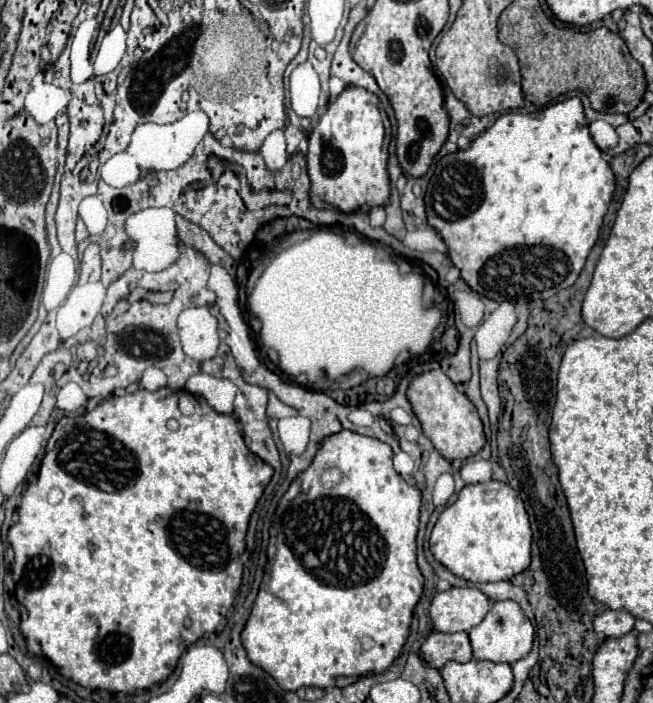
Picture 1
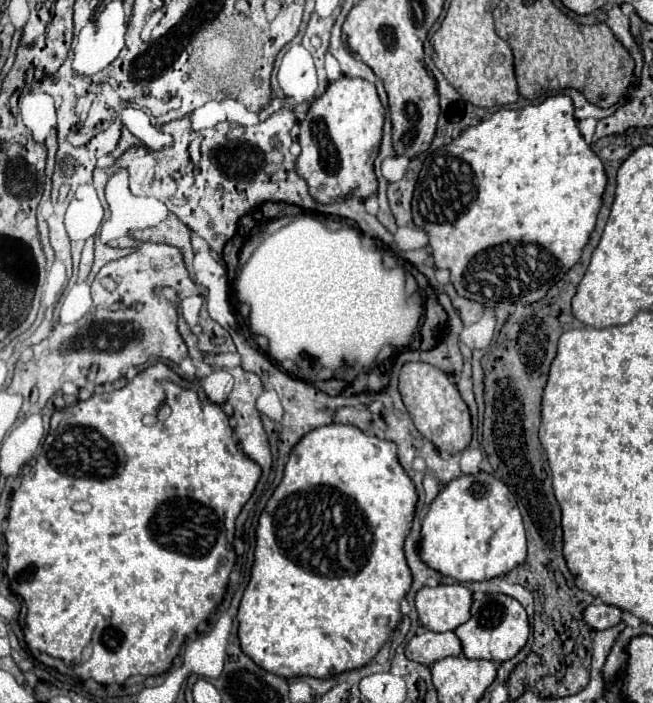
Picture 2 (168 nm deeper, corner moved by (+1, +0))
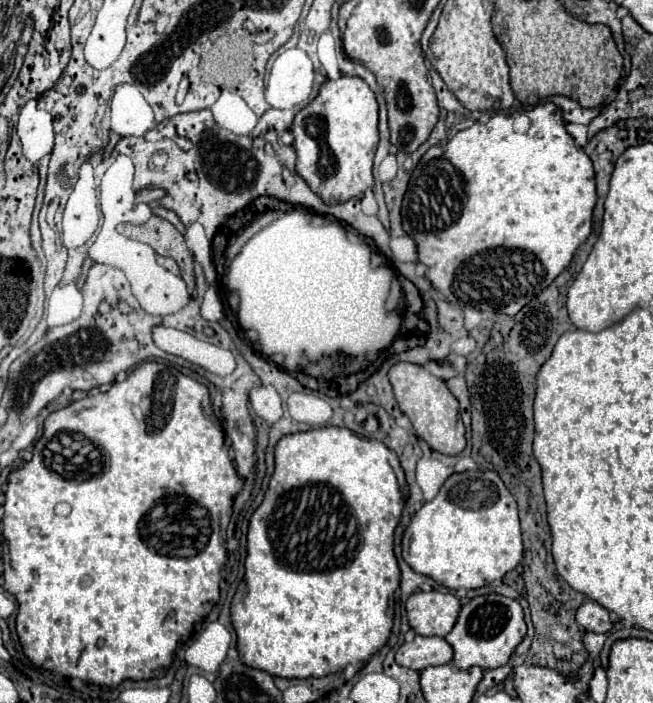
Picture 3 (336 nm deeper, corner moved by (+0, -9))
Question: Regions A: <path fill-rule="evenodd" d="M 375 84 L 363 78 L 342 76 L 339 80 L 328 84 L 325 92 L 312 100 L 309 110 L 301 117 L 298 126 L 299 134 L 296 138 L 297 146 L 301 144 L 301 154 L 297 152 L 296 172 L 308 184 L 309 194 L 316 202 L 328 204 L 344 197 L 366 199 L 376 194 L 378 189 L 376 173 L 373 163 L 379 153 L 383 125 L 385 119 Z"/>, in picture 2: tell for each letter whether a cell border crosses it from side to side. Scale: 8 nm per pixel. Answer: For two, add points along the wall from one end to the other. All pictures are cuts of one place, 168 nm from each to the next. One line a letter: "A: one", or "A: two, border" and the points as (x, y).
A: one

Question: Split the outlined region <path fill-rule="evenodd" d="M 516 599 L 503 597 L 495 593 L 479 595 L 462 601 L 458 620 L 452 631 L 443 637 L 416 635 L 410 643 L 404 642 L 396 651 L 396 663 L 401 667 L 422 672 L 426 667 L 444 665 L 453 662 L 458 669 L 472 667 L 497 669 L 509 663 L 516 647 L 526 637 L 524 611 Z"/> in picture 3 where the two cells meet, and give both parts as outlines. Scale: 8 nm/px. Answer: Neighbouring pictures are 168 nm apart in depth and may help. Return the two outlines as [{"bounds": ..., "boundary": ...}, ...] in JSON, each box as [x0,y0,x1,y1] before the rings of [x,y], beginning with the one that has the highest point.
[{"bounds":[443,593,527,670],"boundary":[[[495,593],[462,601],[462,608],[454,628],[443,638],[454,649],[454,665],[462,670],[476,666],[490,670],[507,665],[515,653],[514,650],[527,634],[522,608],[516,599]]]},{"bounds":[395,635,454,672],"boundary":[[[416,635],[412,642],[404,642],[395,655],[401,667],[422,672],[426,667],[453,662],[454,649],[443,637]]]}]

